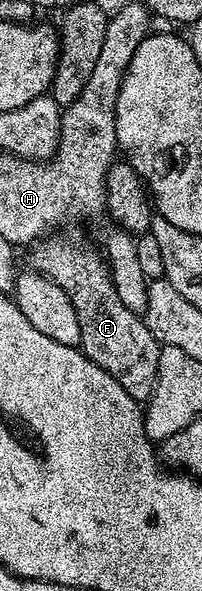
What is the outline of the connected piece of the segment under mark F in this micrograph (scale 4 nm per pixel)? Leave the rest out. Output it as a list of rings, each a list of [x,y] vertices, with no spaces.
[[[48,236],[38,239],[30,247],[31,262],[30,269],[36,270],[39,274],[44,274],[53,284],[57,284],[69,296],[73,308],[77,312],[77,320],[81,324],[81,340],[79,346],[93,364],[105,368],[129,396],[136,398],[141,404],[146,403],[151,397],[151,389],[155,386],[157,378],[157,360],[161,343],[149,332],[146,322],[140,315],[129,312],[125,304],[121,304],[121,296],[117,296],[117,288],[111,279],[111,267],[107,265],[104,255],[100,253],[94,245],[86,246],[83,242],[74,242],[71,238],[55,238],[59,236]]]

